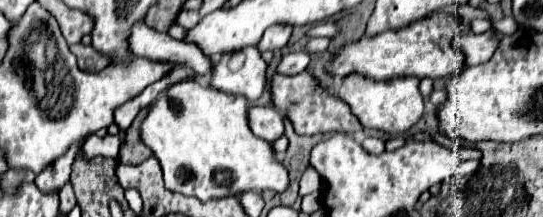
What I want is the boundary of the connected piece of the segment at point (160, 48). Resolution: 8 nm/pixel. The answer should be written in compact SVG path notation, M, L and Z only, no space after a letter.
M136 23L130 37L130 49L136 57L154 59L158 63L182 63L196 71L196 80L202 85L208 85L211 78L214 61L206 59L194 43L182 43L182 39L172 39L166 33L158 33L156 29Z

